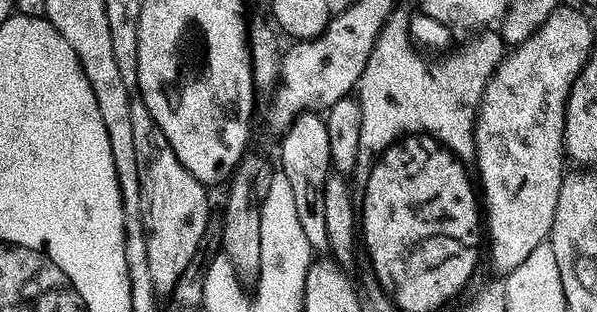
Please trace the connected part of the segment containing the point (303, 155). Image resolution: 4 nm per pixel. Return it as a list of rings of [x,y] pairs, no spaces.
[[[299,113],[294,122],[286,129],[280,139],[282,147],[278,150],[278,158],[282,161],[280,172],[288,180],[292,188],[292,201],[296,204],[296,217],[300,220],[300,228],[304,236],[308,236],[311,251],[329,251],[328,228],[324,225],[324,200],[322,189],[328,177],[330,165],[330,149],[328,148],[328,128],[325,117],[321,113]]]

